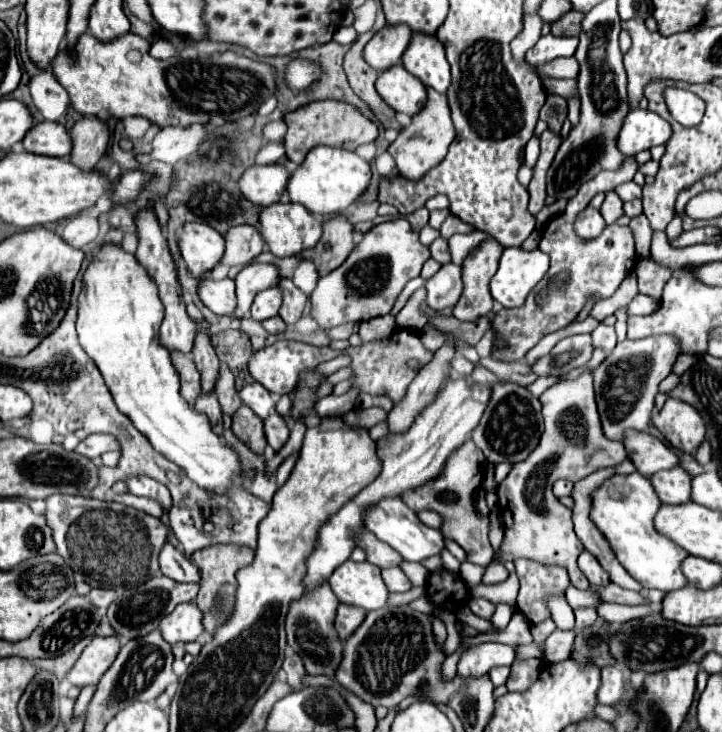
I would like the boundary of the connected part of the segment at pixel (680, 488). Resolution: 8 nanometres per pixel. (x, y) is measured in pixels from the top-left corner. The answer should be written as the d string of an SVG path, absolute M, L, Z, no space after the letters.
M675 467L659 471L651 477L651 485L661 503L685 503L691 499L691 475L685 469Z

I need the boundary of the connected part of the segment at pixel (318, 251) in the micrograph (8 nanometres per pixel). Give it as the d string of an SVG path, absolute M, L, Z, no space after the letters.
M335 215L323 223L323 237L319 239L319 245L315 245L315 249L307 249L303 257L315 263L319 275L325 275L337 269L353 247L353 225L343 215Z

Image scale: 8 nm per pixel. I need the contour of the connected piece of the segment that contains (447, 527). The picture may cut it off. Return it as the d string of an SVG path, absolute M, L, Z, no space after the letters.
M467 439L459 449L455 449L455 453L451 453L451 461L447 461L447 469L443 469L443 477L435 477L435 481L429 481L427 485L421 485L419 489L411 489L411 491L403 493L401 499L415 513L425 511L425 509L437 511L445 519L441 533L445 537L457 541L465 549L467 561L487 567L493 559L493 547L487 539L489 519L477 515L477 511L473 507L473 493L481 485L483 475L485 475L483 451L471 439Z

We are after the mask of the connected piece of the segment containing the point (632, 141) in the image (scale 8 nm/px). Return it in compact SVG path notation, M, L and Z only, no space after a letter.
M633 109L627 113L627 119L623 119L623 129L619 131L619 151L635 155L655 145L665 145L669 137L671 127L657 113L649 109Z

